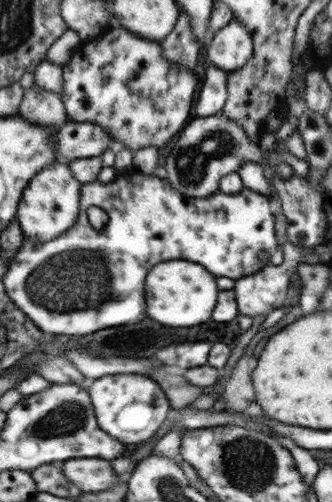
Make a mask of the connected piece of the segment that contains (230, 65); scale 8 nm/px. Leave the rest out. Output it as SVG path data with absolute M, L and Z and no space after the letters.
M235 19L211 37L207 46L207 59L226 72L242 68L255 51L248 29Z

